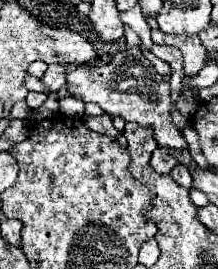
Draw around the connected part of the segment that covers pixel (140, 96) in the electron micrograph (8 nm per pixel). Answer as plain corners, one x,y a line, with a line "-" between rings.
139,47
117,53
111,59
111,63
103,67
83,67
81,65
71,70
68,69
66,80
69,95
79,97
85,103
97,103
101,105
105,113
113,117
135,121
141,127
153,127
153,135
159,147
177,149
177,151
183,151
189,147
187,141
183,139
183,133
171,123
173,101
169,95
171,93
169,83
153,69
153,65
149,63
149,59
145,59

